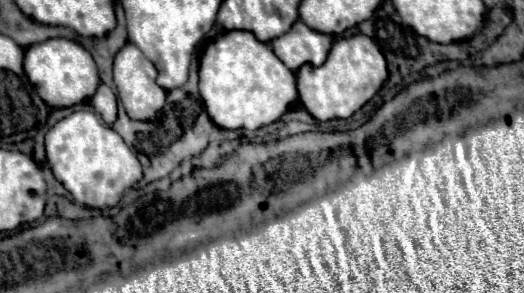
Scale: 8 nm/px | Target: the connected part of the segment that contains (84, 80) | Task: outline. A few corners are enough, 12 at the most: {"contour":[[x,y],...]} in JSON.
{"contour":[[68,38],[26,48],[24,72],[54,108],[100,84],[92,56]]}

